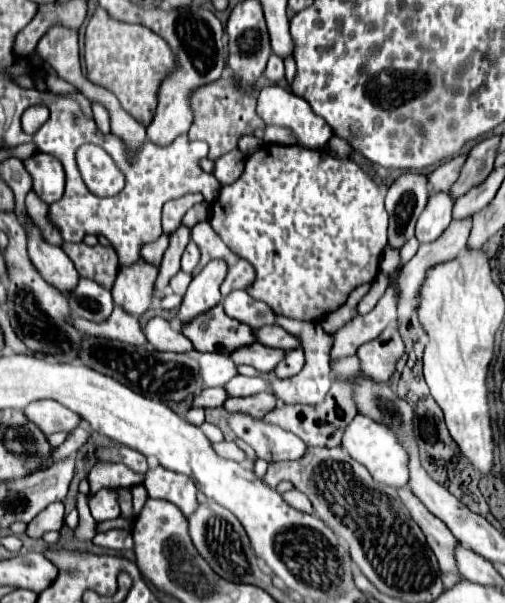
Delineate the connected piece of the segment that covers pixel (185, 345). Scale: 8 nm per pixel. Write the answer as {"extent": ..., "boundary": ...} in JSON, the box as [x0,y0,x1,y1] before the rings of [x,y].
{"extent":[145,318,193,352],"boundary":[[[165,318],[149,320],[147,328],[145,328],[145,336],[155,346],[155,350],[161,350],[161,352],[189,352],[189,350],[193,350],[193,344],[179,330],[175,330]]]}

